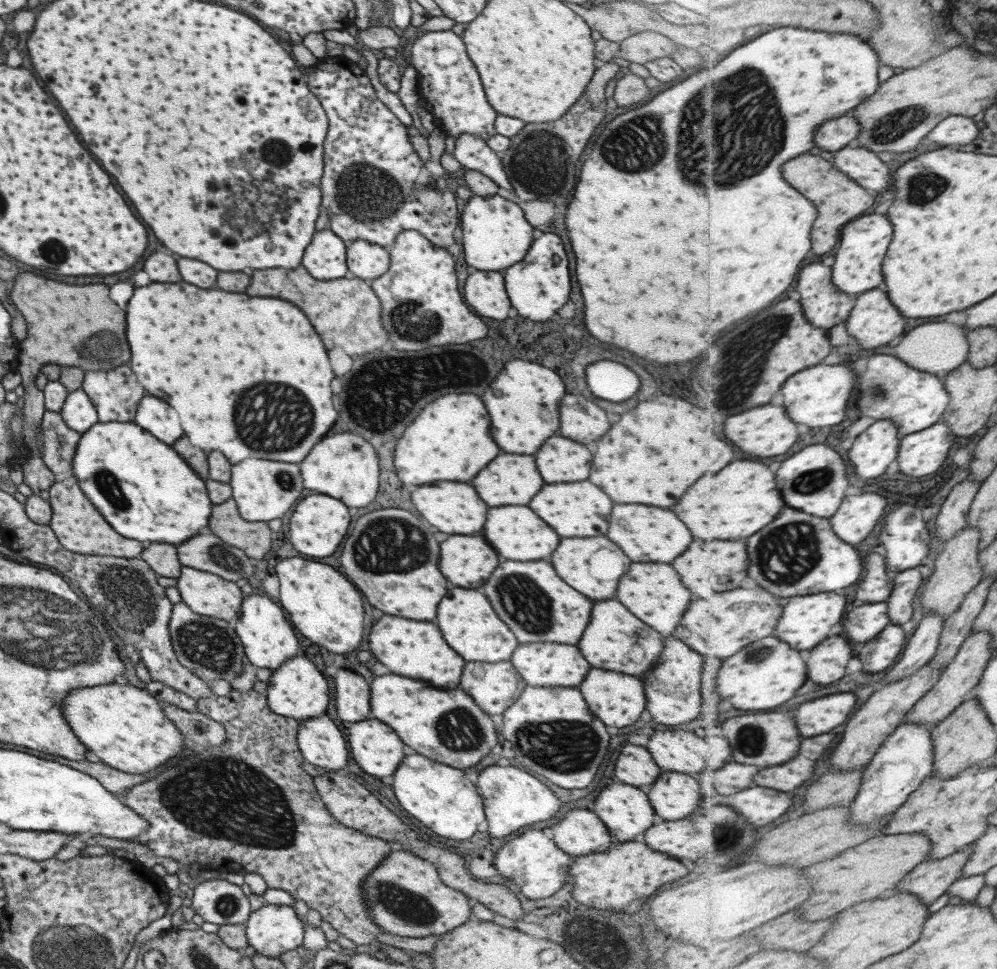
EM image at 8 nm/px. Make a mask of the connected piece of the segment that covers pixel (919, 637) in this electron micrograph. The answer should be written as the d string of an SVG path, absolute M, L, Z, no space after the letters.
M931 612L921 615L921 626L918 626L914 631L913 638L908 639L901 659L887 671L887 678L882 680L879 688L889 685L890 682L911 676L922 666L931 662L936 655L946 620L941 615Z

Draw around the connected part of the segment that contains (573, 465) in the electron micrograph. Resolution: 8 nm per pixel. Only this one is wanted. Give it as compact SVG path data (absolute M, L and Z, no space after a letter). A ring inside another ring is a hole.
M551 436L535 452L535 466L543 482L579 482L589 476L591 452L577 442Z

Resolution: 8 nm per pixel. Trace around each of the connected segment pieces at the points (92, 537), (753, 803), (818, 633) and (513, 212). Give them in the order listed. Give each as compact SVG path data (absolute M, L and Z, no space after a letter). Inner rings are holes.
M73 475L53 482L48 490L48 503L52 513L49 528L54 532L58 543L69 552L77 554L95 554L97 556L115 556L115 558L135 558L141 552L141 542L133 542L129 538L117 536L111 526L97 514L98 510L81 492Z
M749 788L733 796L707 796L701 800L703 806L719 806L727 804L733 806L741 816L749 818L749 822L757 826L767 826L775 820L779 820L783 814L787 815L787 810L793 806L793 796L779 792L779 790L769 790L769 788Z
M835 592L825 594L811 594L811 596L799 596L799 598L781 598L781 604L785 606L785 614L777 626L777 638L783 642L789 642L797 650L813 650L823 640L831 636L833 626L837 626L845 612L847 612L847 598ZM791 600L791 602L785 602Z
M471 195L459 218L462 228L461 254L477 270L503 270L524 258L533 240L533 228L525 222L521 208L501 196Z

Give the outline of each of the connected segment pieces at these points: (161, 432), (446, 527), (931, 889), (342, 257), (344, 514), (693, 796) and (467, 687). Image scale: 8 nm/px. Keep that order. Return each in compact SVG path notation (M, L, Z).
M153 396L141 398L132 422L165 444L173 444L183 434L177 414Z
M435 482L419 486L411 492L411 504L431 526L445 534L473 534L481 530L487 510L487 506L481 502L475 490L461 482Z
M969 845L951 857L927 859L901 879L894 893L916 894L927 906L933 904L943 894L948 894L951 885L963 876L973 851Z
M330 230L314 231L301 266L317 280L341 278L346 271L346 243Z
M325 494L305 496L303 500L297 502L297 506L289 518L289 542L293 544L293 548L297 552L301 552L305 556L313 556L313 558L329 556L337 550L339 542L347 534L349 520L351 520L351 516L349 516L347 506L337 502L335 498L329 498Z
M663 772L651 786L649 804L653 812L663 820L681 820L687 814L691 814L699 800L699 786L697 782L687 774L673 774Z
M511 661L467 662L459 688L487 714L505 712L523 689L523 682Z

